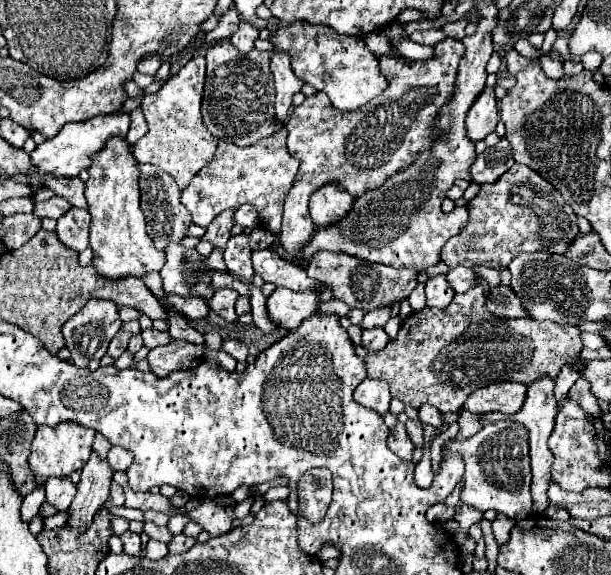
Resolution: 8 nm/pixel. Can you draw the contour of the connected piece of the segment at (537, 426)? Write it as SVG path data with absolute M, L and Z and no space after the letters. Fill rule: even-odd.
M540 378L536 382L532 382L528 386L528 394L526 394L526 402L522 406L522 410L514 416L508 416L501 412L487 412L482 414L482 424L485 426L500 420L516 420L520 424L524 424L528 428L530 434L530 460L532 460L532 510L542 514L550 504L548 504L548 484L552 480L550 470L552 470L552 452L548 448L548 438L554 430L554 418L558 414L558 404L554 400L554 380L552 378Z

